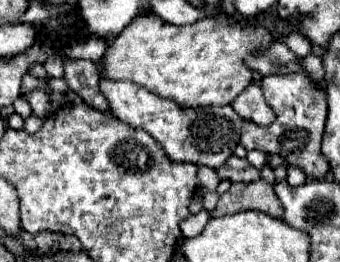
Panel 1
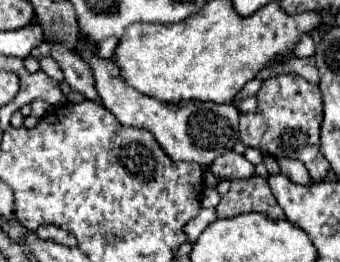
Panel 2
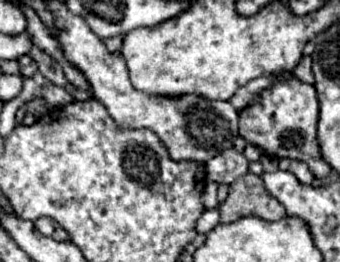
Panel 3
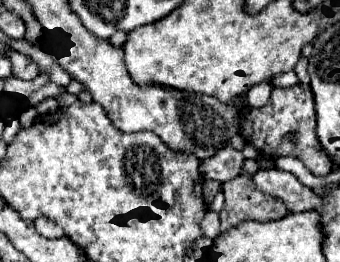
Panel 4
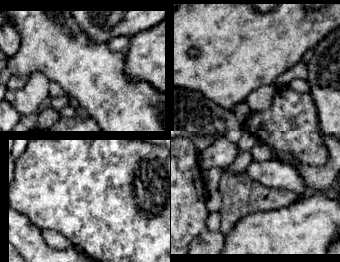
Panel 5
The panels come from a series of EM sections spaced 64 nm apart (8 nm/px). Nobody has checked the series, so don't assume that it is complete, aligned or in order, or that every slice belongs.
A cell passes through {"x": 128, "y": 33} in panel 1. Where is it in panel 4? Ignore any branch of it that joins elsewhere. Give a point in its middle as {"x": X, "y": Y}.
{"x": 210, "y": 47}

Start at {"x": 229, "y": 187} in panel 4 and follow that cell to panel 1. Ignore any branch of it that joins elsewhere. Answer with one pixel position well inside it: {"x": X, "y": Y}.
{"x": 261, "y": 196}

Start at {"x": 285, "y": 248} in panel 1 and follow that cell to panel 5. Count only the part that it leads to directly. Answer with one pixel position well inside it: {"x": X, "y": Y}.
{"x": 279, "y": 249}

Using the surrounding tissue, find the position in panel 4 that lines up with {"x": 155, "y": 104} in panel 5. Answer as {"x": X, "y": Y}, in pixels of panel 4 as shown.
{"x": 160, "y": 94}

